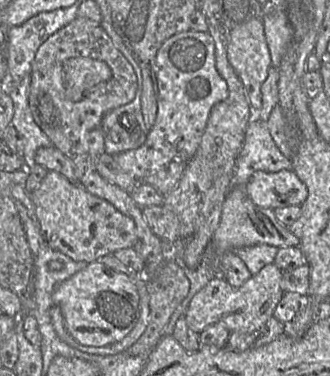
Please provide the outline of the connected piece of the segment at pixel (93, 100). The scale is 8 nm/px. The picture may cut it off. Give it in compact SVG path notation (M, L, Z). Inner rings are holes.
M76 17L53 33L38 48L32 62L28 103L35 123L47 135L52 145L73 161L79 184L134 220L137 232L134 249L145 265L160 263L162 267L167 256L171 255L172 248L163 245L159 237L152 232L143 216L143 209L134 201L131 194L103 178L96 169L99 157L105 152L102 119L108 111L133 101L137 87L138 80L132 64L115 46L105 29L88 19ZM74 57L101 60L107 63L112 71L110 80L89 89L80 101L68 99L64 89L63 65Z

